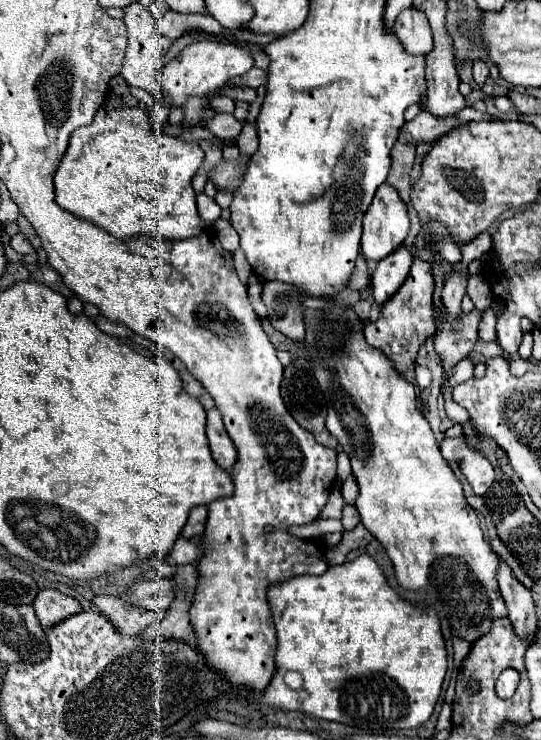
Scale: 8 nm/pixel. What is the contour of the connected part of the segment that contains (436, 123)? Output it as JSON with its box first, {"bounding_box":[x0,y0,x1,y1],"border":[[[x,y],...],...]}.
{"bounding_box":[398,107,490,145],"border":[[[464,107],[458,111],[458,115],[450,115],[446,119],[436,119],[436,115],[428,115],[428,111],[420,111],[412,121],[406,121],[400,129],[398,143],[406,145],[420,145],[420,143],[434,143],[440,135],[446,131],[468,123],[468,121],[480,121],[480,119],[490,119],[488,113],[480,113],[474,107]]]}

